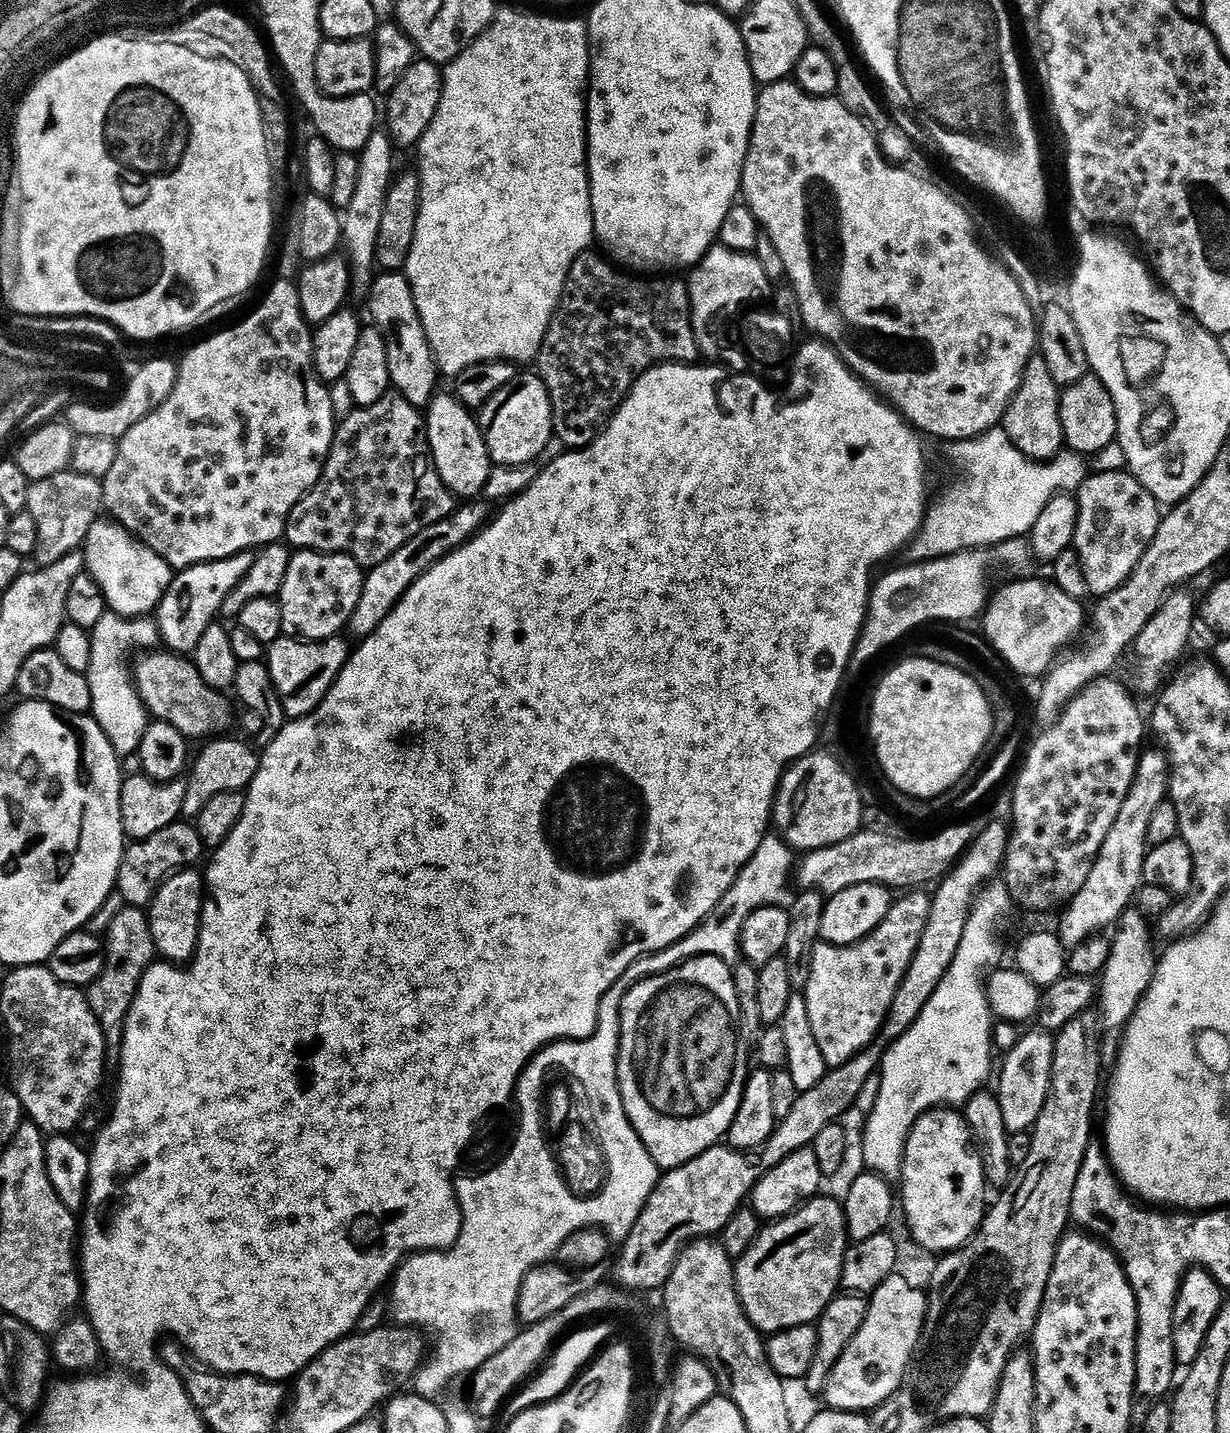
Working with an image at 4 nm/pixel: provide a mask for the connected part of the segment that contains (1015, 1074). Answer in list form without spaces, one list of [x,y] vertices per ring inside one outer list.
[[[1032,1036],[1029,1040],[1020,1038],[1015,1046],[1003,1057],[1004,1069],[1000,1072],[1000,1105],[1002,1106],[1002,1122],[1008,1127],[1009,1133],[1025,1128],[1031,1129],[1036,1119],[1042,1114],[1042,1106],[1050,1090],[1052,1077],[1053,1037]]]

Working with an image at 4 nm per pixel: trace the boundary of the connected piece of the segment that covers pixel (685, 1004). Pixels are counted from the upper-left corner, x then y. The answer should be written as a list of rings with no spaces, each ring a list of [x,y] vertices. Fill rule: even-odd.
[[[701,955],[688,967],[683,969],[685,980],[680,980],[681,969],[675,967],[636,981],[620,1003],[620,1054],[616,1061],[616,1078],[620,1082],[628,1120],[661,1170],[681,1168],[701,1156],[707,1148],[717,1147],[725,1139],[724,1127],[730,1120],[729,1113],[712,1107],[727,1090],[736,1068],[738,1027],[735,1013],[741,1008],[742,1000],[736,993],[735,982],[720,973],[721,965],[714,956]]]

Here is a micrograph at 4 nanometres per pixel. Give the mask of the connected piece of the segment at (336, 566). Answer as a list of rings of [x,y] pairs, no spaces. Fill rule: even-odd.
[[[296,550],[292,552],[286,578],[278,593],[280,609],[285,625],[289,629],[297,628],[304,638],[332,638],[337,635],[336,628],[344,619],[357,609],[357,602],[364,589],[365,569],[352,555],[345,551],[333,550]]]

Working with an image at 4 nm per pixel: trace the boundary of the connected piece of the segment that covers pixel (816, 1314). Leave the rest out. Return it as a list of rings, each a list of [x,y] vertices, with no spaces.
[[[817,1194],[811,1200],[801,1203],[789,1216],[765,1223],[756,1241],[735,1261],[736,1292],[752,1325],[762,1334],[775,1334],[785,1328],[799,1324],[815,1325],[828,1309],[828,1303],[836,1299],[841,1287],[840,1275],[844,1255],[850,1247],[848,1223],[844,1217],[844,1206],[839,1199]]]

